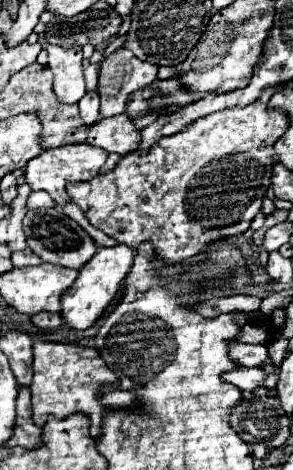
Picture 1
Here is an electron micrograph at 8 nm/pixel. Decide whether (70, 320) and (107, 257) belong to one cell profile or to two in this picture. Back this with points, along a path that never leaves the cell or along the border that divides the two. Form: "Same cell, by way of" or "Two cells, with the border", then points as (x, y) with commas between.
Same cell, by way of (97, 264)

